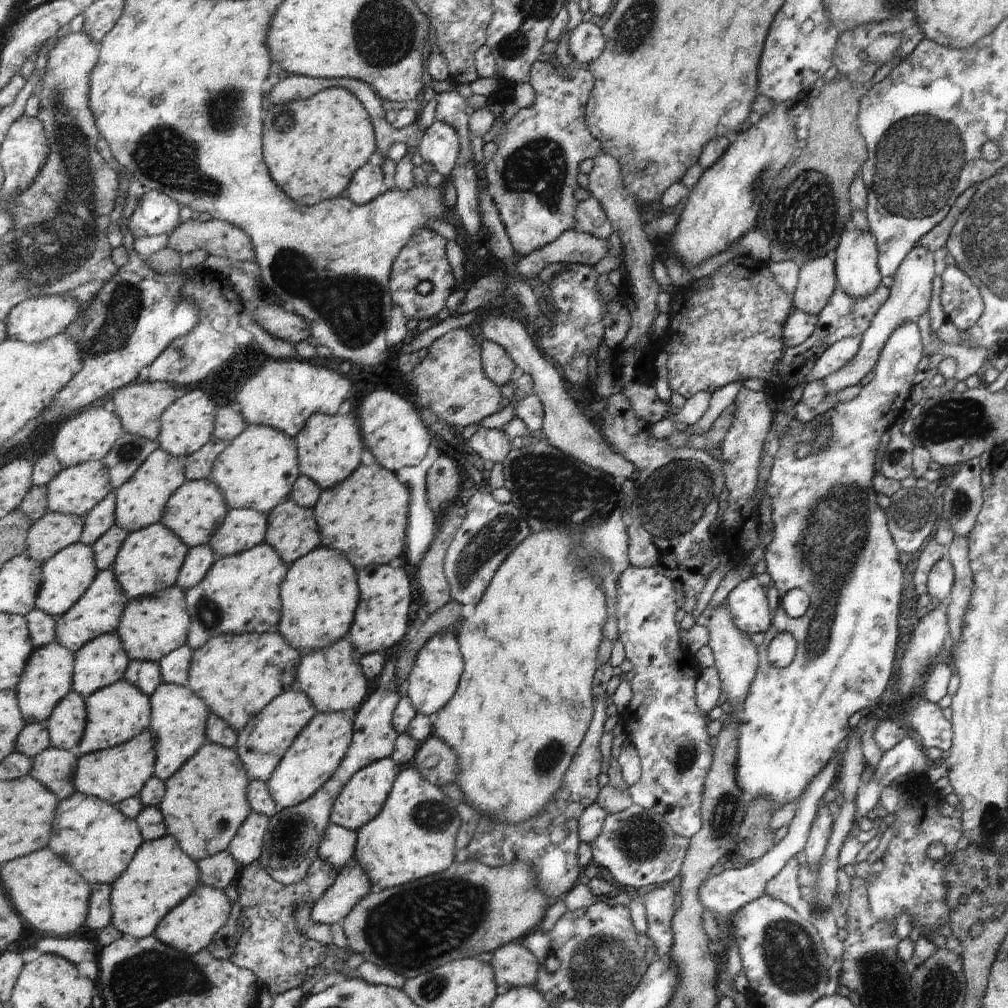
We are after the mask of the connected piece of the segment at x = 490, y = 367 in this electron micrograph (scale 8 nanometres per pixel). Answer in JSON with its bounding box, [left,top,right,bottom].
[482,339,517,386]

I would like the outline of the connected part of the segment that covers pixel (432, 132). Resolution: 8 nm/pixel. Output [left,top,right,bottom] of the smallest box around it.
[419,120,461,178]

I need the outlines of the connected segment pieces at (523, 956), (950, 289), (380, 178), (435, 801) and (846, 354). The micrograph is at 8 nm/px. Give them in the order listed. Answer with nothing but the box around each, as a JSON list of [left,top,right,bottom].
[[490,941,540,991],[939,265,983,331],[344,163,386,206],[355,766,461,889],[803,336,860,383]]

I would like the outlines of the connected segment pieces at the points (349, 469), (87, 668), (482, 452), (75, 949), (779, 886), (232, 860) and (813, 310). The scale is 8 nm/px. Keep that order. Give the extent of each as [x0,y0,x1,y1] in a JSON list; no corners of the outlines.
[[296,414,361,491],[74,632,131,698],[469,427,514,462],[35,937,100,964],[764,857,803,909],[198,851,242,889],[791,256,836,316]]

